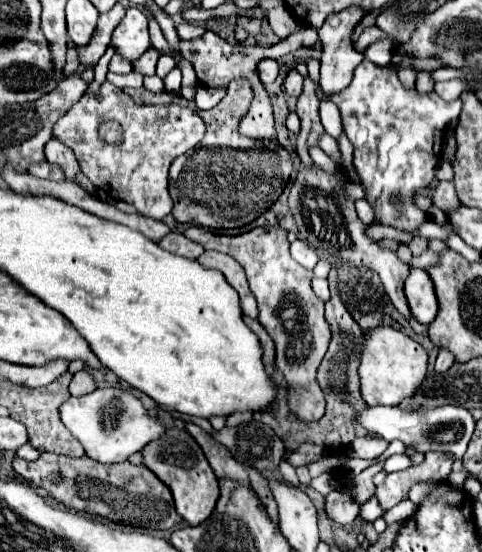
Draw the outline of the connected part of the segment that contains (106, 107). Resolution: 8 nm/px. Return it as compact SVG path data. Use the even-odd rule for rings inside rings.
M107 80L97 92L85 92L53 128L53 136L75 152L81 172L95 188L105 190L111 198L133 204L139 214L153 220L163 220L173 208L167 192L167 170L171 162L197 146L203 134L205 122L193 108L179 104L135 104L121 88ZM103 120L117 120L123 126L125 136L121 144L101 142L97 128Z

